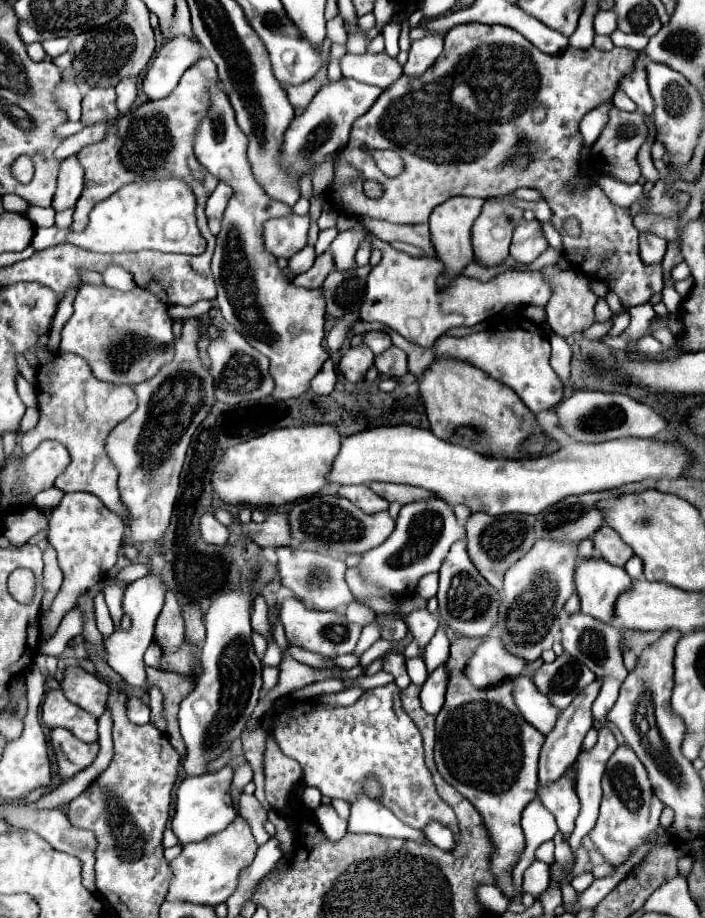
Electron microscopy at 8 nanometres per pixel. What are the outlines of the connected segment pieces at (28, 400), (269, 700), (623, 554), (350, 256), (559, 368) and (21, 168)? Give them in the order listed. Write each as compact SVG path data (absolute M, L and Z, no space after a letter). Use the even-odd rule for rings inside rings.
M21 375L17 377L17 391L19 391L19 397L21 397L21 401L25 403L25 407L37 407L35 387L29 385Z
M287 643L287 651L285 651L285 656L279 665L278 683L266 696L260 697L259 703L248 723L247 727L249 729L255 729L260 724L264 714L268 711L269 705L274 704L276 700L282 697L334 676L356 678L361 674L365 674L366 668L361 666L351 669L343 669L341 667L335 667L335 669L315 669L309 667L294 660L288 652L289 647L291 647L291 643Z
M603 525L595 535L595 549L597 553L609 561L611 565L623 567L631 557L633 557L633 549L619 537L619 533L615 529L611 529L609 525Z
M355 225L353 229L341 231L331 243L331 253L335 257L335 269L351 269L355 267L355 251L361 241L369 235L365 225Z
M551 335L551 367L553 371L559 375L561 383L565 385L569 379L569 361L571 361L571 347L565 343L563 337L559 335Z
M22 155L15 161L12 167L13 176L22 183L31 181L34 174L34 167L31 159Z

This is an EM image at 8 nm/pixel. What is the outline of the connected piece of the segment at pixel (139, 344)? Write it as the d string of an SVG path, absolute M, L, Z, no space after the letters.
M105 285L79 287L73 303L73 315L61 331L59 353L75 353L83 357L97 379L109 383L135 385L153 377L161 365L173 357L173 331L167 305L141 287L117 291Z

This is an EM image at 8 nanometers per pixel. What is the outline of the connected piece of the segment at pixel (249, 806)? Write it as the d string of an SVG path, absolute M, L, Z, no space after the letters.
M241 795L241 803L239 803L239 817L243 817L251 831L253 831L253 837L259 845L267 843L269 841L269 833L265 831L265 821L267 821L267 811L263 809L263 805L257 801L255 795Z

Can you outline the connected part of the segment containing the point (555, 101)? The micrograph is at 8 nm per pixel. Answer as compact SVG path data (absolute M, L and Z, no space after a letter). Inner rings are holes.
M481 23L457 25L445 35L445 49L435 61L435 65L431 65L431 69L427 69L421 77L413 77L413 79L401 75L391 87L387 87L379 95L373 107L353 123L351 139L339 151L339 159L355 167L359 171L359 177L351 183L329 187L329 197L339 211L351 217L371 217L389 223L415 225L415 223L427 223L433 207L441 205L443 201L455 195L487 199L487 197L505 195L509 191L515 191L517 187L533 187L539 189L547 199L553 211L551 225L561 233L565 255L569 257L573 267L579 271L587 269L589 277L593 279L607 281L609 289L613 289L621 297L621 303L627 307L647 303L655 293L661 293L663 271L661 265L643 265L643 261L639 259L639 233L633 227L629 209L611 203L599 187L591 187L585 193L581 191L567 193L567 181L571 181L571 177L577 177L579 173L577 159L583 143L579 133L579 121L591 109L611 101L613 93L619 89L621 79L633 71L635 59L637 59L637 51L625 47L615 47L611 51L599 51L595 47L581 51L575 47L567 47L559 55L547 55L535 49L525 37L521 37L511 27L481 25ZM541 103L547 105L547 117L543 119L543 123L535 123L531 113ZM521 137L535 143L533 161L531 165L527 165L527 169L515 169L511 165L515 141ZM361 145L367 145L369 149L391 149L399 153L405 165L403 175L397 177L383 175L375 167L369 153L361 151ZM367 179L375 179L385 185L385 195L379 201L367 199L363 195L363 181ZM569 217L575 217L579 221L581 227L579 237L567 235L563 223Z

